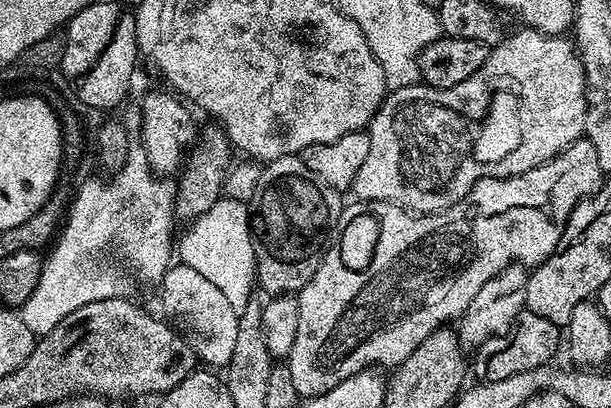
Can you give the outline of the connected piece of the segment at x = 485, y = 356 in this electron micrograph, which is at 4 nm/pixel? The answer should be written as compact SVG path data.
M525 308L506 333L486 340L486 344L482 344L475 350L473 358L476 359L471 359L470 370L472 374L477 374L480 382L506 380L506 376L518 376L518 372L530 372L539 366L549 365L559 346L561 349L561 327L546 320L546 316L538 316Z

